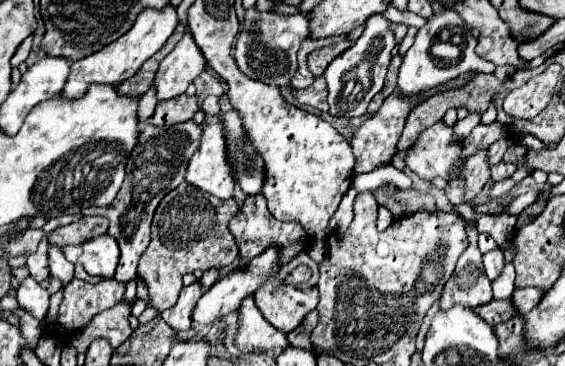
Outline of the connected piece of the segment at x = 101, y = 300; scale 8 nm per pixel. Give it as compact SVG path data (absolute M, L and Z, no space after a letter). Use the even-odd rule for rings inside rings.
M73 278L63 292L63 302L59 306L59 320L57 320L57 334L75 334L81 330L89 320L113 308L123 300L125 284L111 280L101 280L97 284L89 284L83 280Z

